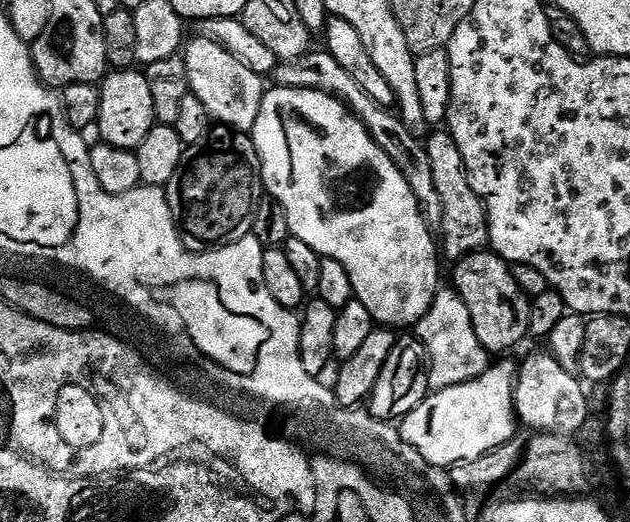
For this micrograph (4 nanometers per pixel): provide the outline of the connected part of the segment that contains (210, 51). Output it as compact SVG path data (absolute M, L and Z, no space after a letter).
M196 37L182 48L181 56L188 73L188 85L193 99L200 103L216 124L244 133L250 132L257 121L265 90L264 76L253 73L229 49L217 41Z

